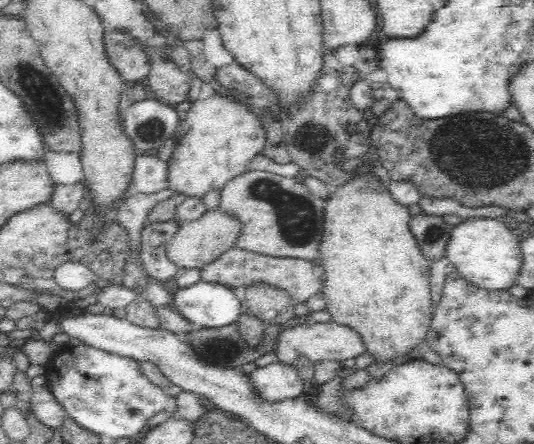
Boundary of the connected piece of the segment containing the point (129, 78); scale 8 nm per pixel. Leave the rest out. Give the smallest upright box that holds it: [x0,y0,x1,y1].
[104,29,149,85]

